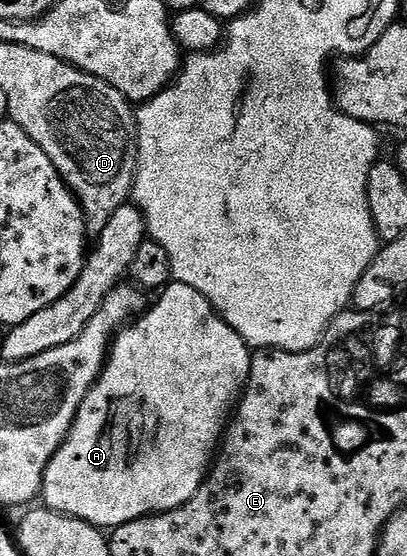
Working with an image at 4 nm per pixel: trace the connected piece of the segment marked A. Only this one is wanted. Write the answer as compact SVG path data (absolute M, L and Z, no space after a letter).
M172 280L158 294L158 297L159 302L156 305L154 302L138 320L128 324L114 338L102 372L85 395L67 437L59 444L59 449L49 459L43 471L41 501L46 508L70 517L76 517L104 531L110 531L119 525L136 521L142 517L153 517L157 513L168 513L177 507L181 507L189 499L193 499L193 495L201 487L203 478L207 476L208 468L213 461L213 454L216 452L225 432L225 426L232 416L233 406L238 402L243 387L247 384L252 350L249 348L247 341L241 339L241 335L237 335L237 331L233 331L233 327L229 327L229 323L225 323L219 318L215 308L205 299L205 295L201 295L201 291L193 291L193 287Z

